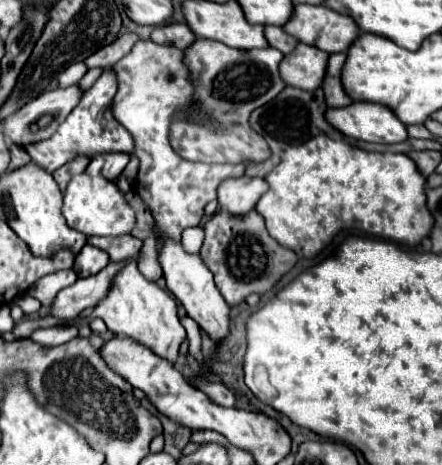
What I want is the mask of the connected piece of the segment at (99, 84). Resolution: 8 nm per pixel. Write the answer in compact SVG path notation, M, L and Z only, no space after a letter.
M113 69L103 71L103 75L95 81L95 85L85 91L83 99L79 105L69 113L67 121L57 129L57 133L45 141L31 143L27 147L27 153L31 155L31 161L41 165L47 173L53 173L55 169L67 165L73 161L77 155L93 157L99 153L109 153L109 151L121 151L121 153L131 153L133 151L133 139L127 129L123 129L111 115L111 103L117 91L117 81Z

